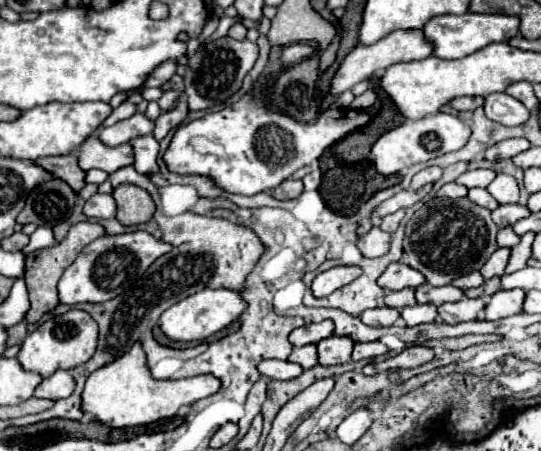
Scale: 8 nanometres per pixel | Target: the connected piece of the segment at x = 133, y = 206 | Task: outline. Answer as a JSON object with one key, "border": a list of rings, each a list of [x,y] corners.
{"border":[[[119,185],[113,189],[117,201],[117,219],[121,225],[139,225],[153,219],[155,203],[151,195],[137,185]]]}

